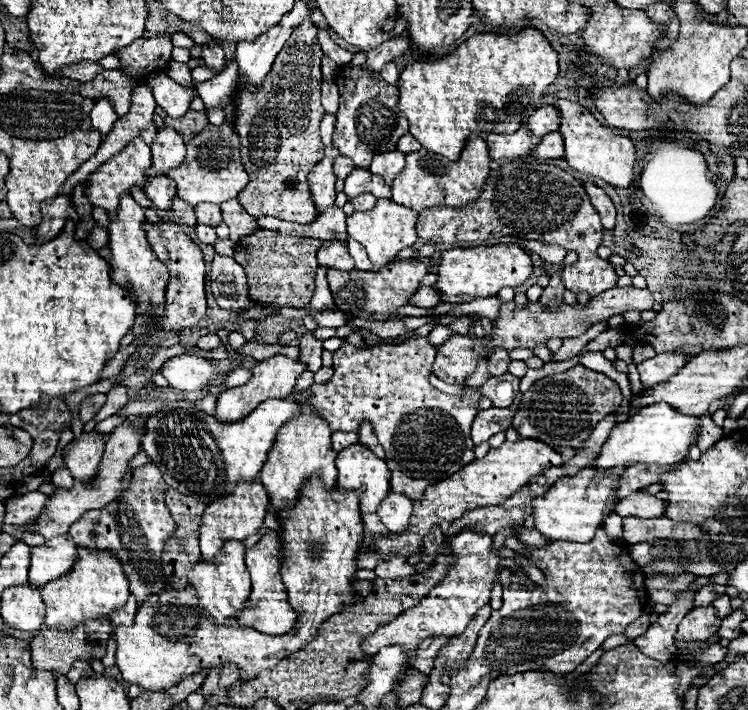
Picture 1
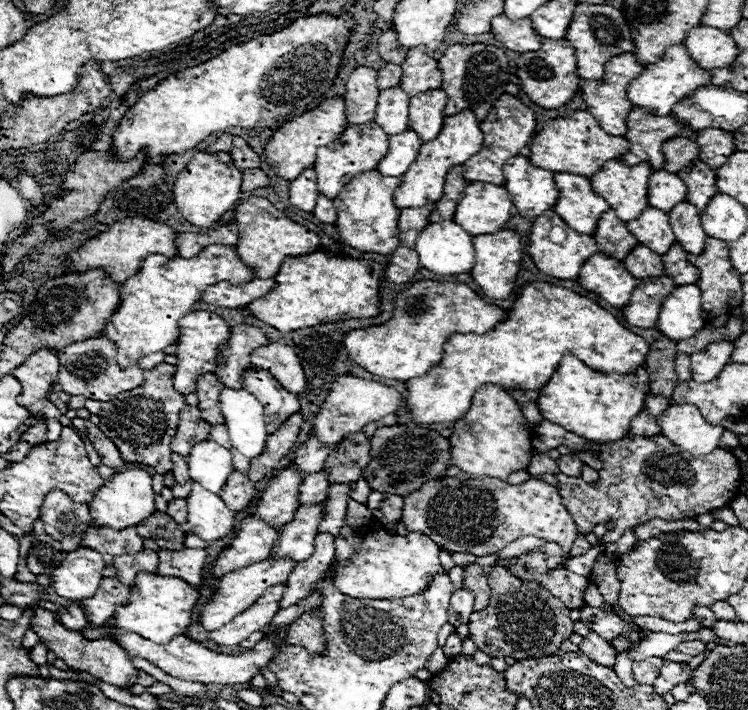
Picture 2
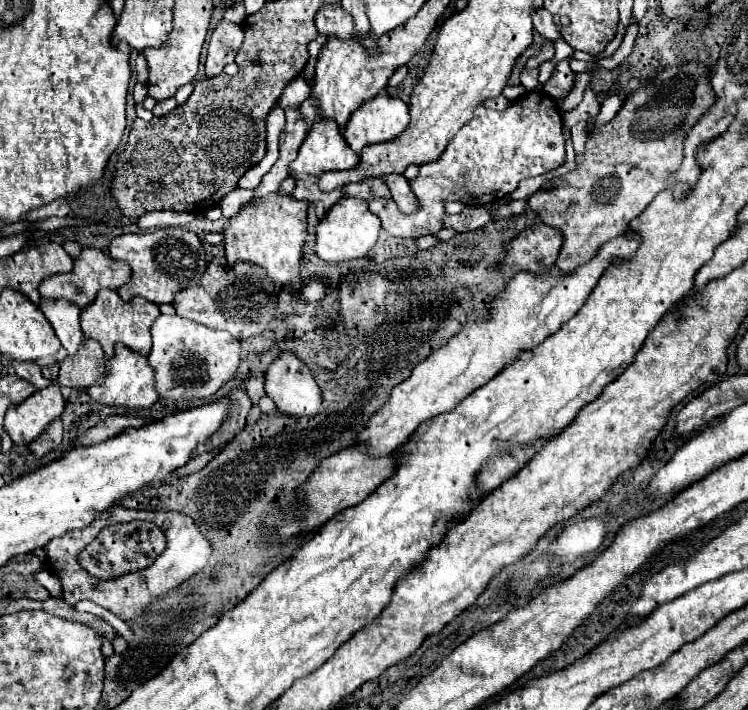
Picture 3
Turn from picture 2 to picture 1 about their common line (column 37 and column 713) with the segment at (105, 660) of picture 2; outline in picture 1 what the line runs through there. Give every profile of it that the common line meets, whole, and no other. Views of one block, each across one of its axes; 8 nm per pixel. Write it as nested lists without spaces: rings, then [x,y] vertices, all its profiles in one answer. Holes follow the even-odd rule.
[[[692,608],[678,624],[676,640],[708,640],[720,628],[720,620],[716,618],[714,608]]]

